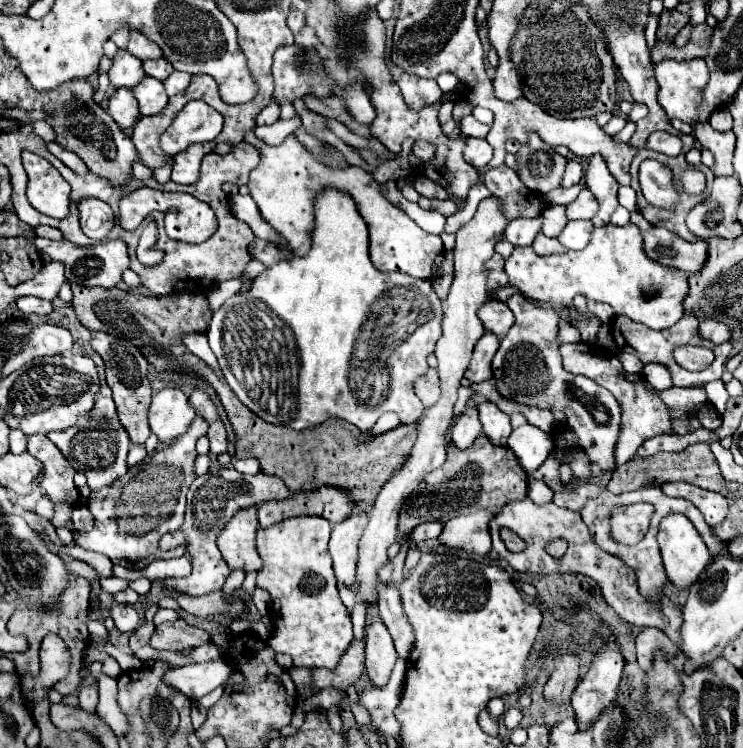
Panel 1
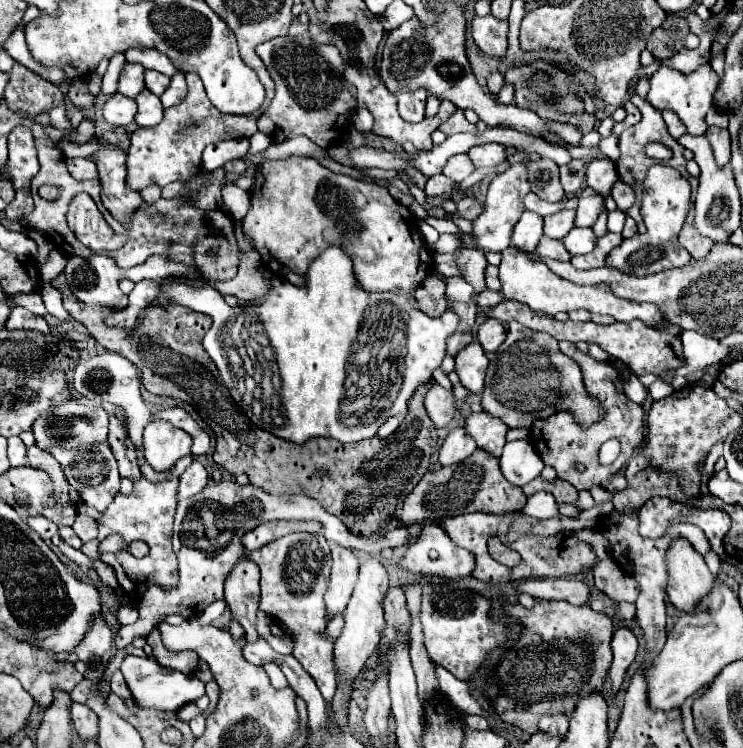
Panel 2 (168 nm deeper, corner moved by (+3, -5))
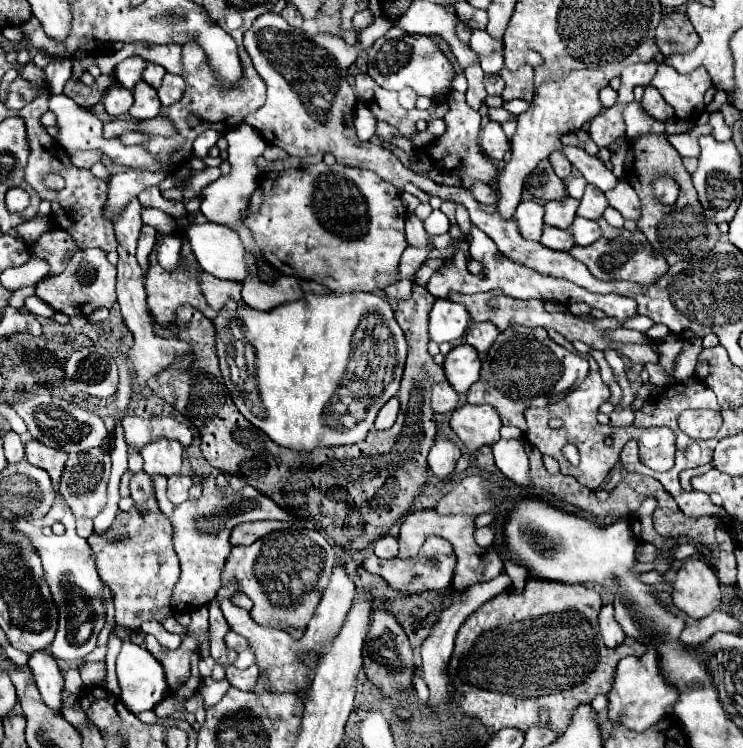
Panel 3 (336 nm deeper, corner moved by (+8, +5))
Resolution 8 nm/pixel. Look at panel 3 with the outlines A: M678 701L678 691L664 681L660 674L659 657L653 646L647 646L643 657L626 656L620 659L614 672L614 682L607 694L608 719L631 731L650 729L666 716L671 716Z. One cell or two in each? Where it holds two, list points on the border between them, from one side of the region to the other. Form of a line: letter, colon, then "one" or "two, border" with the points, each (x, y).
A: one

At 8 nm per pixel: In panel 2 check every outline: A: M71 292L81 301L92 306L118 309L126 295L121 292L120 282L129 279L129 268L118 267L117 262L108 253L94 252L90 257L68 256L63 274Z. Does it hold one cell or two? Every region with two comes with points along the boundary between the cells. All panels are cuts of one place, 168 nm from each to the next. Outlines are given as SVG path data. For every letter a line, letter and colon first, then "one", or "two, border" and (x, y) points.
A: one

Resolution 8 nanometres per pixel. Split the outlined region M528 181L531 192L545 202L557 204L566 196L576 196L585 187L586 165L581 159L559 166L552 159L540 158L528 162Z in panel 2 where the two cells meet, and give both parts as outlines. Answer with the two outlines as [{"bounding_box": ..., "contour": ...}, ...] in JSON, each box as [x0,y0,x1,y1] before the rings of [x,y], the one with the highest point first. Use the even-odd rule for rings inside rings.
[{"bounding_box":[527,158,566,204],"contour":[[[540,158],[528,162],[527,171],[531,192],[539,198],[555,204],[566,198],[560,182],[560,166],[552,159]]]},{"bounding_box":[560,159,586,196],"contour":[[[581,159],[560,166],[560,182],[566,196],[576,196],[585,187],[586,165]]]}]

